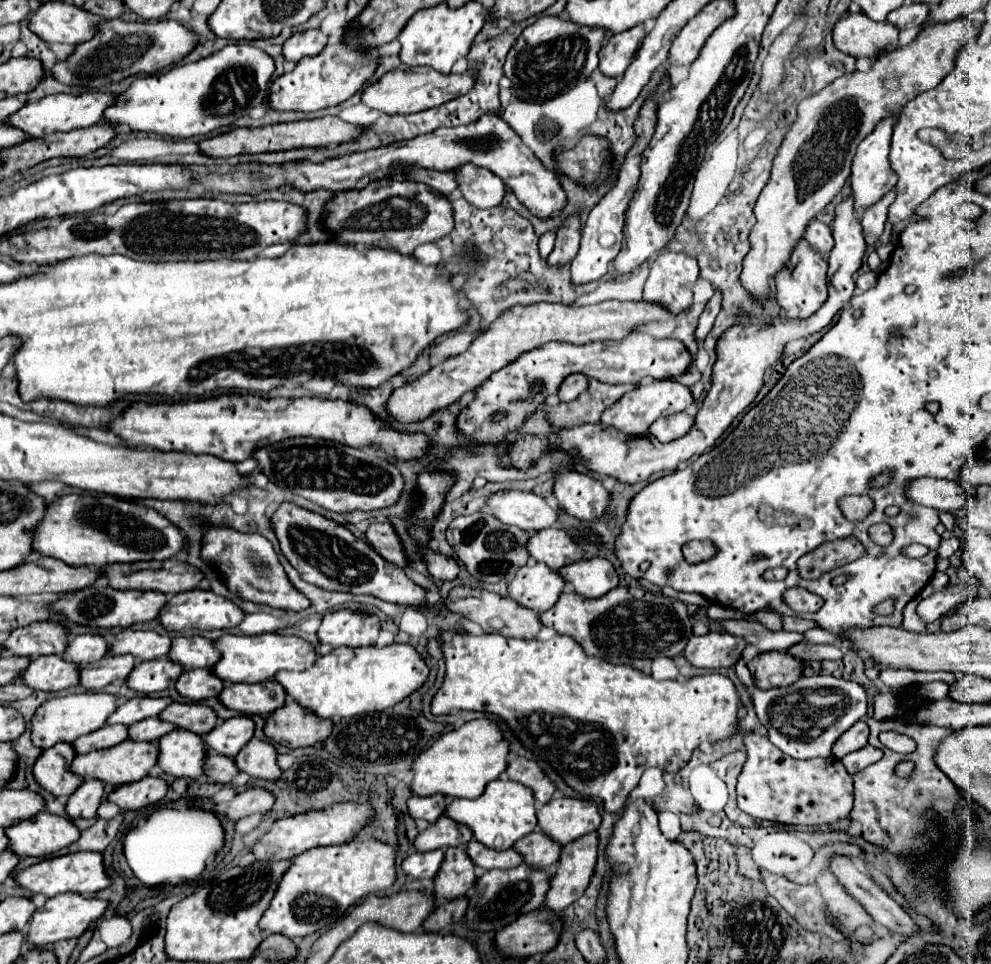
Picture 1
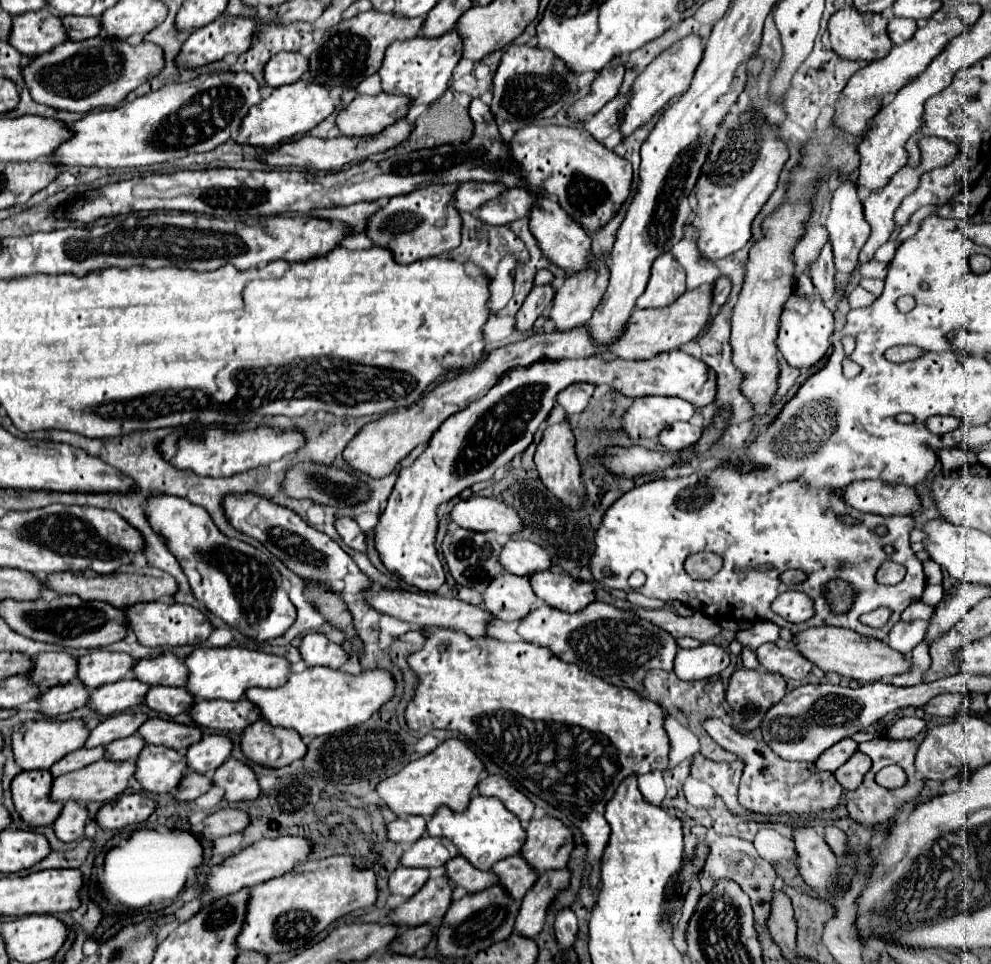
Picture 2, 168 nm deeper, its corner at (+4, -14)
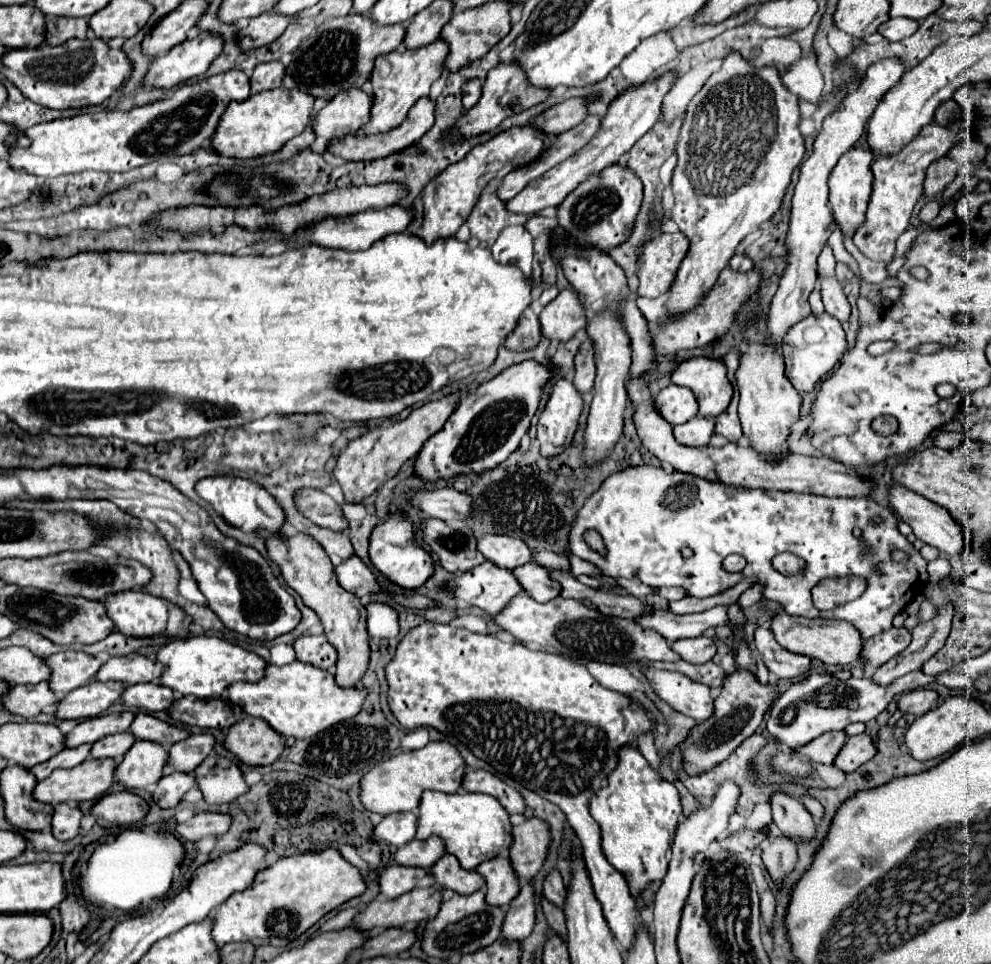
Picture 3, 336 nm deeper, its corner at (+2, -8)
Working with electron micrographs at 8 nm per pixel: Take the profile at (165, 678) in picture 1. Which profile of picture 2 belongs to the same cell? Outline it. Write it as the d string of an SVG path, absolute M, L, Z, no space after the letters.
M132 678L118 680L114 684L104 684L92 690L86 706L100 716L112 716L132 706L138 706L140 698L148 690L148 686L144 686L142 682L132 682Z

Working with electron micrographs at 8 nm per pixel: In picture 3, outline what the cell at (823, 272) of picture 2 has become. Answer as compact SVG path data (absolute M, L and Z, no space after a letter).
M824 246L822 254L818 256L818 278L822 286L822 302L826 306L826 312L838 318L840 322L850 318L850 304L846 300L846 294L842 290L840 280L836 278L836 260L832 256L832 250Z

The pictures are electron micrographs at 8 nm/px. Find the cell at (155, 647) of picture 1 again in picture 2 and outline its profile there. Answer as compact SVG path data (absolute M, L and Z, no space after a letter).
M94 650L86 656L78 658L76 678L86 690L94 690L96 686L118 682L126 678L128 666L132 666L134 658L128 654L116 654L108 650Z

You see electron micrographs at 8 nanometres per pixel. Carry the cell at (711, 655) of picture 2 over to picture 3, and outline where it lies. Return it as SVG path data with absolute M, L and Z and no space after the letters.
M698 636L698 638L686 638L686 640L676 640L672 648L682 656L682 660L690 664L706 664L714 658L716 654L716 644L712 638Z

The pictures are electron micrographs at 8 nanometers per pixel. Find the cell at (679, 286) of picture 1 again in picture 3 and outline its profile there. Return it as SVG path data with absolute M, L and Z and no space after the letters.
M682 232L658 234L642 250L638 264L638 296L658 298L670 290L682 258L686 256L688 238Z

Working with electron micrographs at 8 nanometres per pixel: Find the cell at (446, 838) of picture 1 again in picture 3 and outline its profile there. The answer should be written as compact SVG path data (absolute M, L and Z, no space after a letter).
M430 836L430 840L412 840L396 850L394 860L402 866L434 866L446 852L446 846L438 836Z

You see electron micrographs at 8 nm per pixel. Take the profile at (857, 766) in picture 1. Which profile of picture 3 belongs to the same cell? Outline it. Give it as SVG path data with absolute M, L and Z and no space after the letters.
M858 734L858 736L850 736L848 742L844 744L844 748L840 750L840 754L836 756L834 764L850 774L856 772L864 762L868 762L872 756L876 754L876 746L872 744L868 734Z

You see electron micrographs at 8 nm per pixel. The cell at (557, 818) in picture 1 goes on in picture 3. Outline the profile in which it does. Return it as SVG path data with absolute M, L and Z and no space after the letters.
M530 818L520 826L514 826L512 834L514 834L514 844L510 846L512 868L516 870L522 882L532 880L540 872L542 862L548 856L548 848L552 844L550 826L544 820Z

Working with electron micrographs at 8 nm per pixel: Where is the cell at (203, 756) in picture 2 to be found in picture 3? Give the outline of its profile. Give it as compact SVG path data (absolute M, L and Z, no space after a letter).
M202 732L202 734L192 734L190 738L176 742L170 748L170 758L168 758L168 766L172 766L178 772L194 772L194 768L198 768L198 764L202 764L202 760L206 756L210 756L214 752L214 744L216 738L210 732Z

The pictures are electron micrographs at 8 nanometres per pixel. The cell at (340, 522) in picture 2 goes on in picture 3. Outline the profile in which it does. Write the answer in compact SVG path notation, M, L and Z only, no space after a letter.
M302 490L296 496L296 504L300 512L304 512L314 524L330 528L330 530L340 530L348 532L348 520L344 518L342 506L330 498L324 490Z

